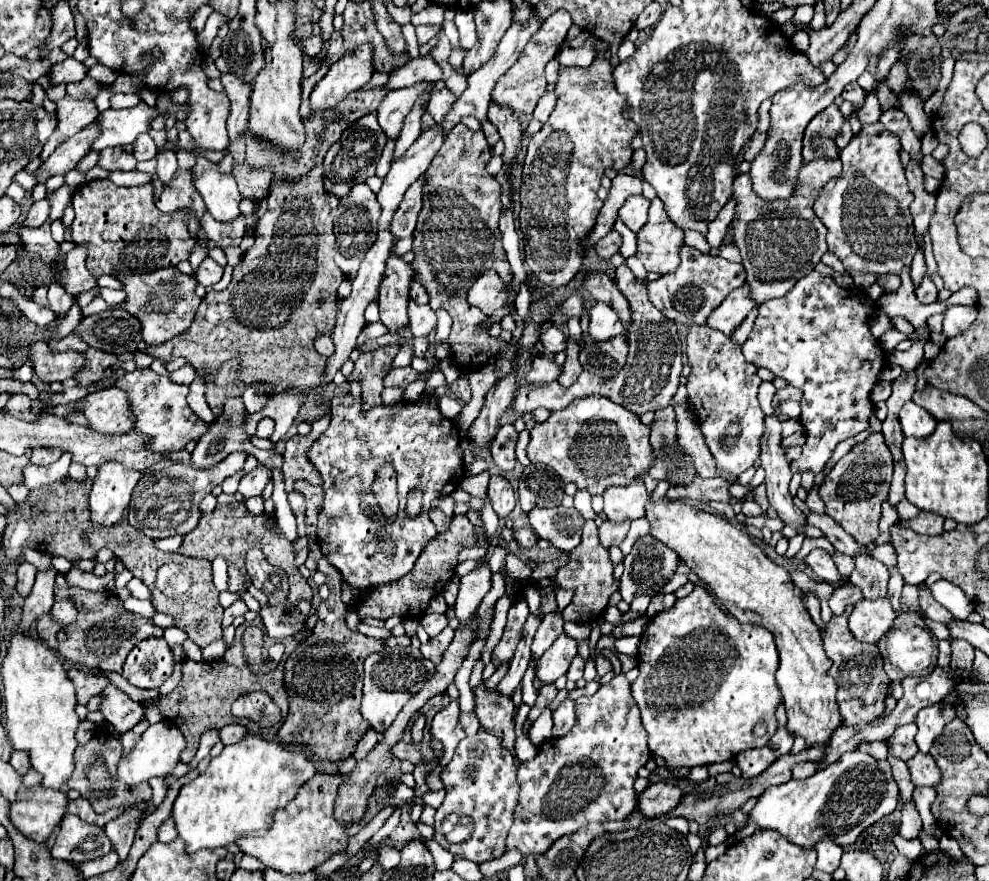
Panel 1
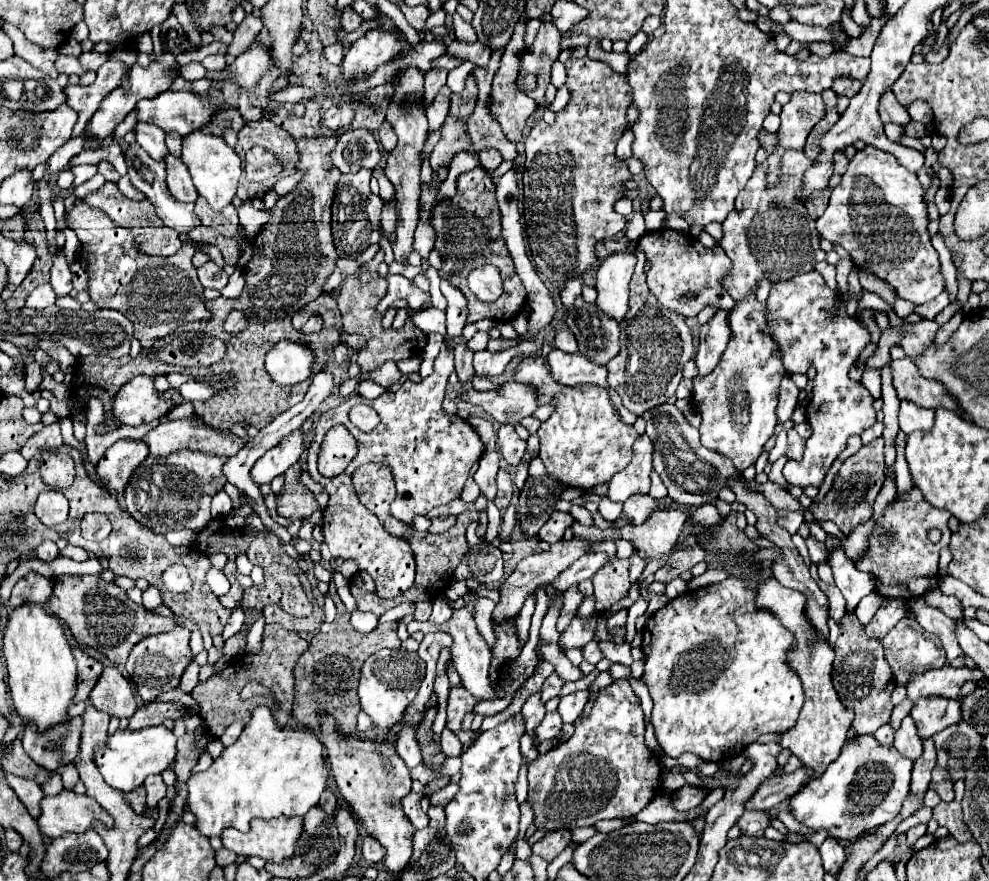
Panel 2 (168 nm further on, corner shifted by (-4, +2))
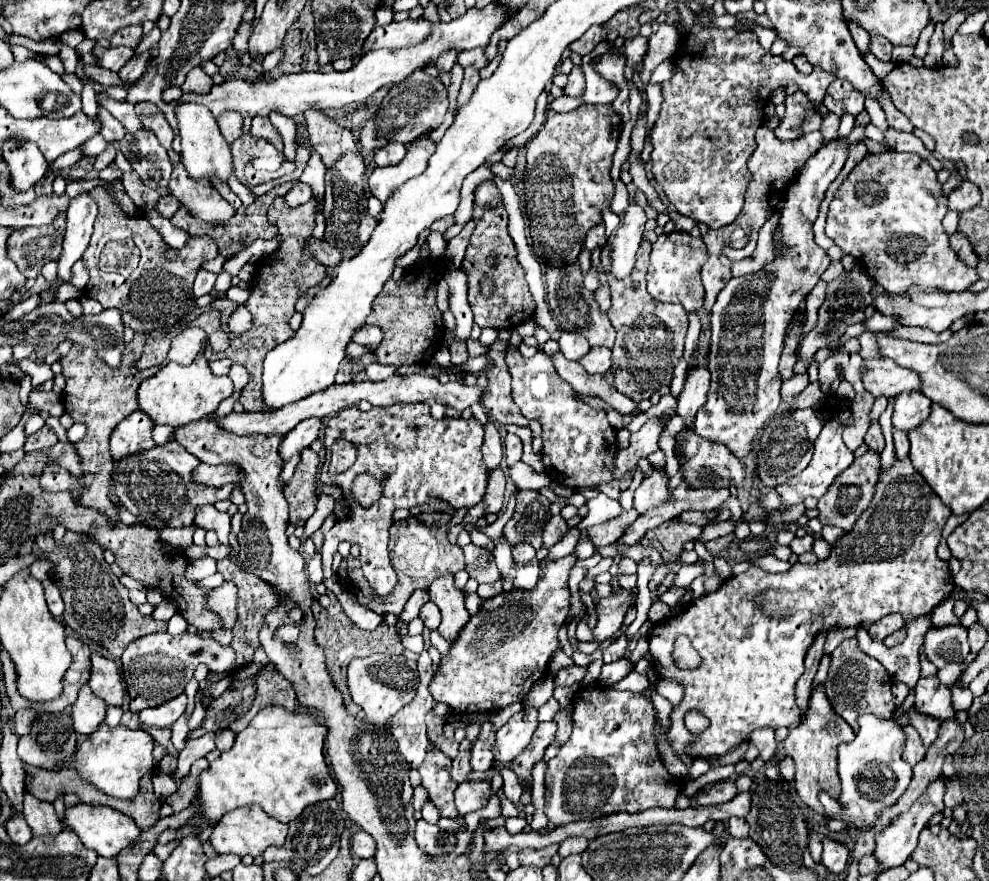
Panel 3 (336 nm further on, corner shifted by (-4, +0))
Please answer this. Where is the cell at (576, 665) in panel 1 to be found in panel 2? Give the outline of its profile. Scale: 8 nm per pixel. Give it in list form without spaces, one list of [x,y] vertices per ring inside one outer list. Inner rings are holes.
[[[592,640],[592,642],[588,642],[588,646],[584,646],[584,648],[582,648],[582,654],[584,654],[584,660],[586,660],[586,662],[590,662],[590,664],[596,664],[596,662],[602,658],[602,654],[600,654],[600,648],[598,648],[598,640]]]

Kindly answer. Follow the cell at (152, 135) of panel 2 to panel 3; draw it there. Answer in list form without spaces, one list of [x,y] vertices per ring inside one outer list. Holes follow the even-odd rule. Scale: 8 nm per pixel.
[[[104,92],[98,94],[98,104],[100,104],[104,110],[108,110],[108,112],[110,112],[110,114],[130,132],[130,134],[144,128],[144,126],[140,124],[140,120],[138,120],[136,112],[134,112],[134,104],[118,102],[118,100],[110,98],[110,96],[106,96]]]

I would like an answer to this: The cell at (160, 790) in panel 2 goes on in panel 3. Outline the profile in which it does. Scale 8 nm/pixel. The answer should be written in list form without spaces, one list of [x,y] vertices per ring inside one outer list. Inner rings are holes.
[[[204,734],[200,738],[190,738],[186,748],[180,752],[180,758],[178,758],[178,768],[174,772],[174,776],[178,778],[184,778],[188,776],[190,772],[190,766],[194,760],[198,758],[204,758],[208,752],[212,752],[216,746],[214,746],[214,734]]]

